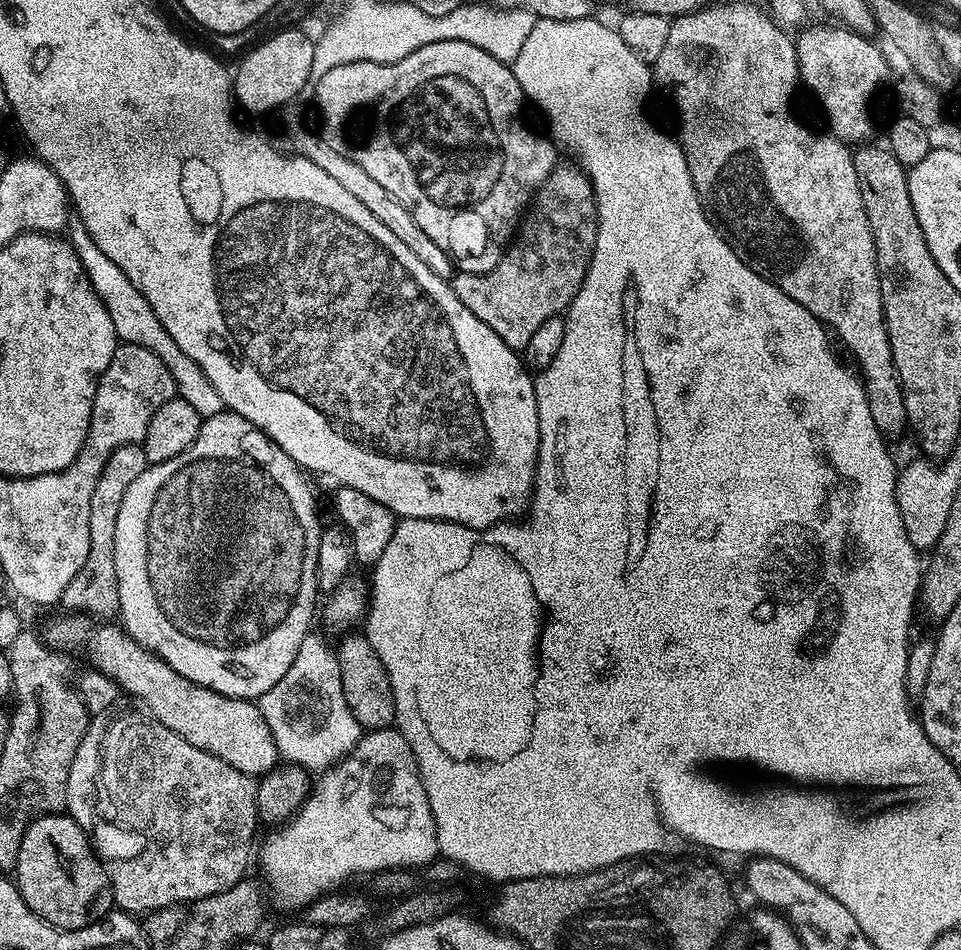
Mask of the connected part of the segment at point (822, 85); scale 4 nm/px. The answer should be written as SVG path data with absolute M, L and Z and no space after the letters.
M847 26L836 27L840 28L808 28L800 37L797 35L794 40L796 57L803 87L808 87L816 95L816 100L820 103L825 118L828 119L827 127L831 135L849 146L856 146L871 137L868 135L872 132L872 103L875 102L876 95L879 94L880 87L888 76L888 60L868 41L867 35Z

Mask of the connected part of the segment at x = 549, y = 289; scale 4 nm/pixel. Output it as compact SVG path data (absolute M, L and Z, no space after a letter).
M557 166L536 191L534 203L525 211L504 257L489 272L457 271L450 283L458 302L474 314L506 346L523 350L546 318L567 313L586 278L596 241L596 194L579 167Z

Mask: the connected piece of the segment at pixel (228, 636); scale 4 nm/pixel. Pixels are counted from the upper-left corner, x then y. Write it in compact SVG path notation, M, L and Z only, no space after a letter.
M231 410L207 417L200 425L198 438L194 438L192 445L178 454L178 458L145 468L134 482L130 482L122 498L118 526L114 530L114 570L118 574L120 599L118 620L124 631L148 651L155 652L159 660L182 674L182 678L203 688L212 688L233 700L255 701L266 694L266 690L278 686L278 682L282 682L282 674L290 670L290 662L294 662L298 646L302 646L310 634L311 628L308 627L312 624L312 611L318 608L316 567L322 523L316 517L316 504L312 501L307 478L300 465L294 463L261 428L255 428L246 418Z

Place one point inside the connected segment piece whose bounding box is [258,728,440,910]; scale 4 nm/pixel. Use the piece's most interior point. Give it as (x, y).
(369, 813)

